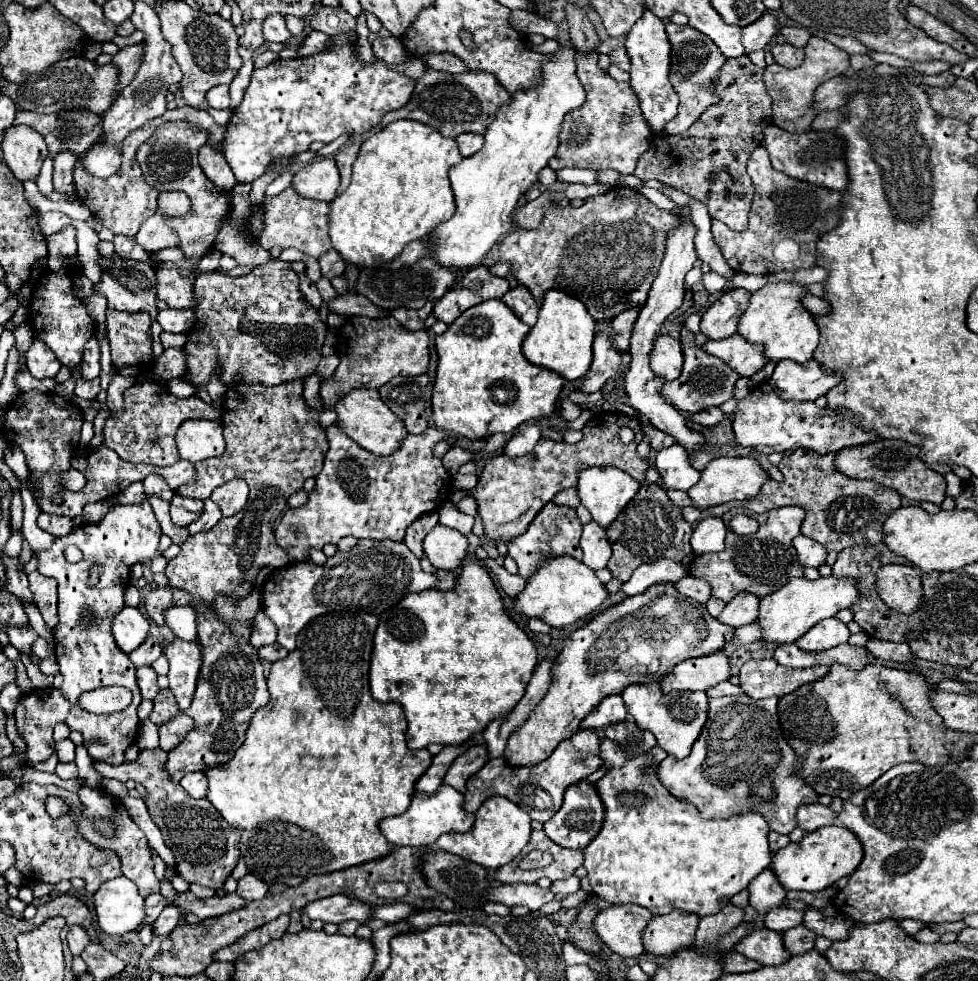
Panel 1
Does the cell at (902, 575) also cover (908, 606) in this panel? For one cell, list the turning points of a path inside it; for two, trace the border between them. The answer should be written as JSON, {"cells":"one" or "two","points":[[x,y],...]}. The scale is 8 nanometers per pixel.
{"cells":"one","points":[[905,591]]}

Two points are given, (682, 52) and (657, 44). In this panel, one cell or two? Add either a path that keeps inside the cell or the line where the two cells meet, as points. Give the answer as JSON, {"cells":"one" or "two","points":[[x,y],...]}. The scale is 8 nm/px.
{"cells":"two","points":[[678,107],[680,98],[669,78],[670,67],[672,66],[672,46],[670,45],[669,35],[665,30],[666,25]]}

